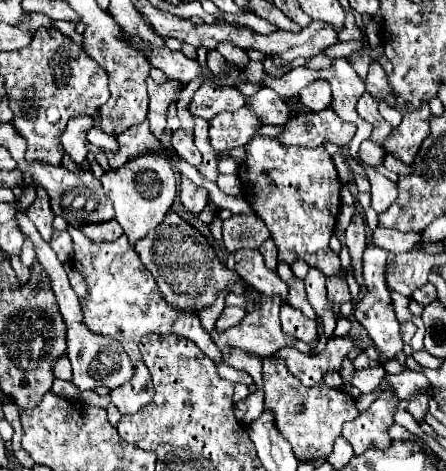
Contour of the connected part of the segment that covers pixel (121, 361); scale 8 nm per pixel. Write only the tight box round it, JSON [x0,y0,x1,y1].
[16,213,134,390]

